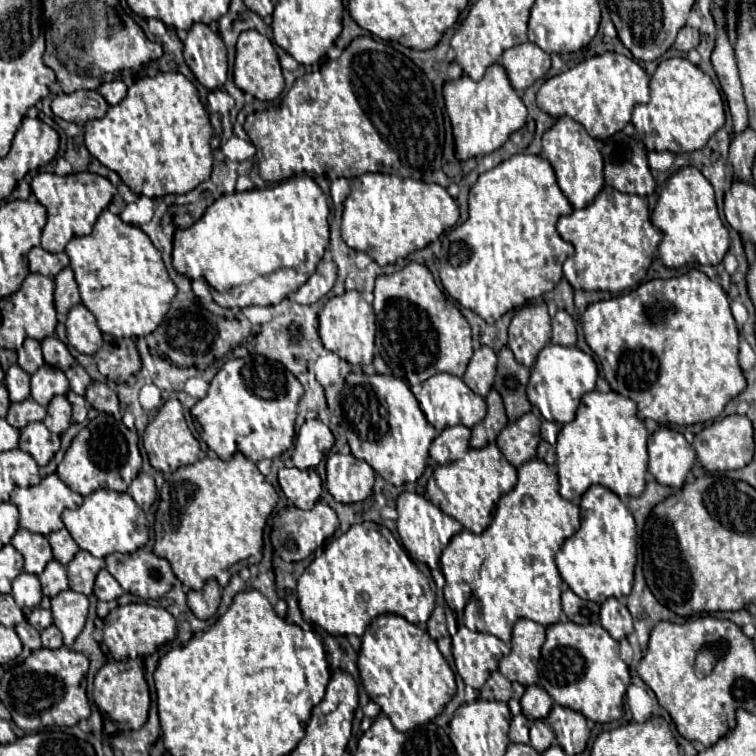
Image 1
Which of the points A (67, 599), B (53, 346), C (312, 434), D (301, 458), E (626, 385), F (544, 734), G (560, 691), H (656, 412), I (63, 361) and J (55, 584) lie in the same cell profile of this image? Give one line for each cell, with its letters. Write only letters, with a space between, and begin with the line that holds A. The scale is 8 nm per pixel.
A
B I
C D
E H
F
G
J

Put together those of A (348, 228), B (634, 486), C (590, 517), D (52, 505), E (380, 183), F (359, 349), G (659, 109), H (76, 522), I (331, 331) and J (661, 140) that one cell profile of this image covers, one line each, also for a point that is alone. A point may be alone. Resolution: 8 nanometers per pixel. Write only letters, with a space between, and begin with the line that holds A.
A E
B
C
D
F I
G J
H

